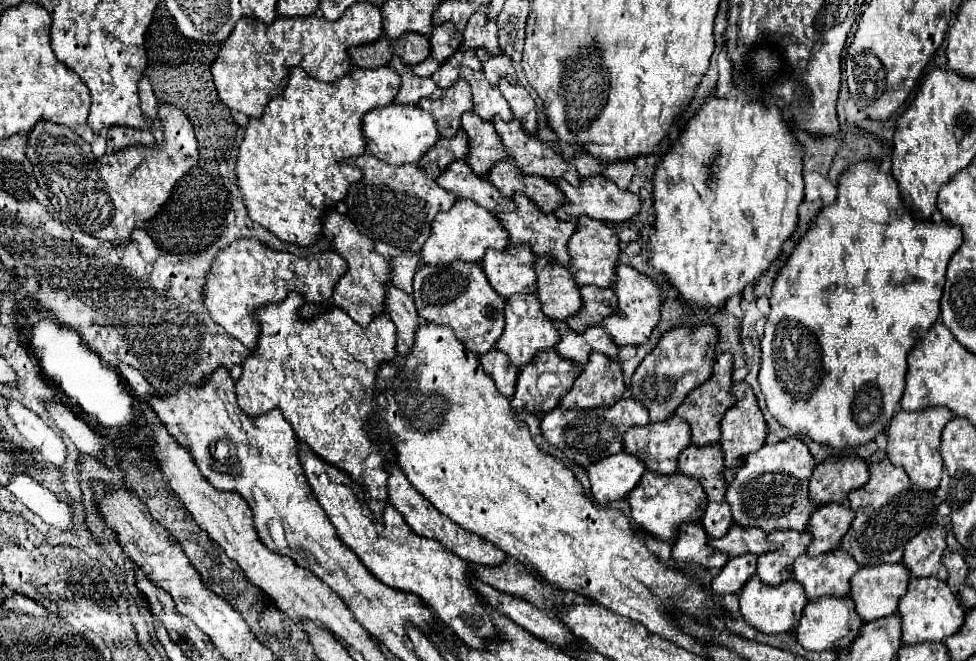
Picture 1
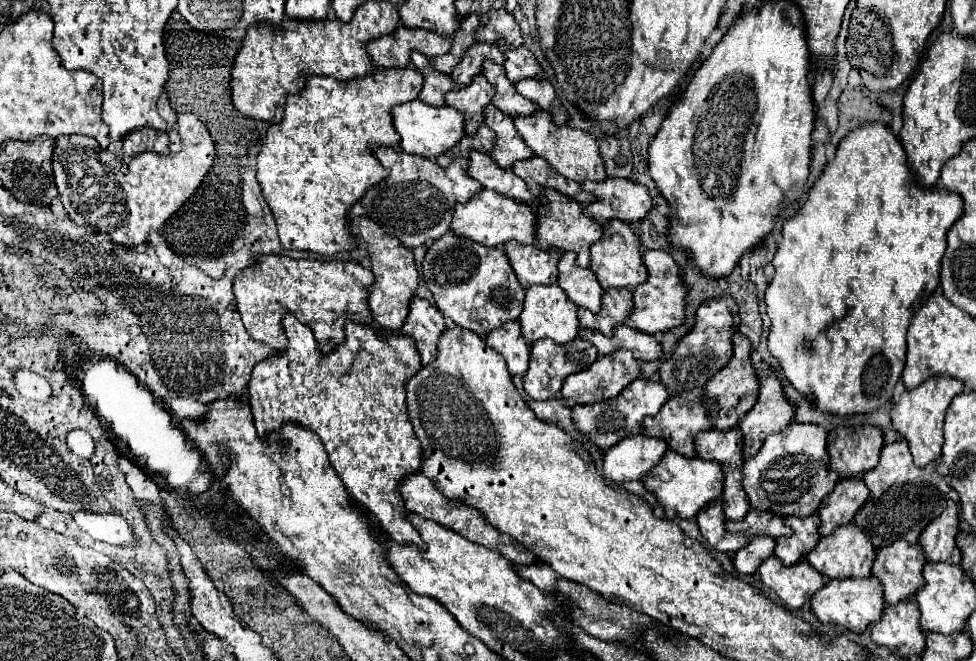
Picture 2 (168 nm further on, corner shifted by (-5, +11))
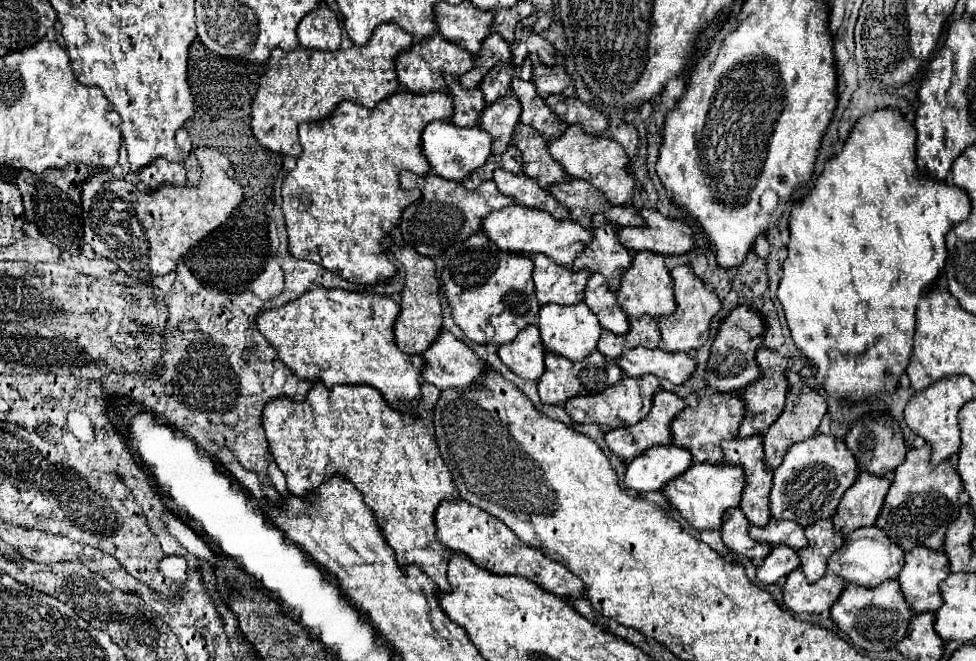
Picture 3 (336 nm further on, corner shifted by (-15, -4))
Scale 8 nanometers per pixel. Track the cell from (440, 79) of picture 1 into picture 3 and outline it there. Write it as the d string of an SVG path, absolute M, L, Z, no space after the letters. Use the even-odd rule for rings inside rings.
M511 65L495 67L495 69L491 69L485 75L485 79L483 79L483 83L479 87L483 89L485 101L489 105L495 103L497 99L501 99L501 97L505 97L505 95L511 93L511 79L513 79L513 75L515 75L515 71L513 71Z

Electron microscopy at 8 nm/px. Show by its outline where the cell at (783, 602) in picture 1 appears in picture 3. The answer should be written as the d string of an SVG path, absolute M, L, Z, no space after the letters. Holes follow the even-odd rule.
M795 569L785 579L783 599L795 613L823 613L839 599L843 587L845 583L837 575L825 575L815 583L807 583L807 577Z

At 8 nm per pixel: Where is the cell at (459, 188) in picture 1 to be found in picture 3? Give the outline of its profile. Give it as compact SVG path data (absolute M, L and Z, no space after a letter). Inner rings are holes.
M497 169L493 173L493 181L497 183L499 191L505 195L511 195L515 199L515 203L549 211L555 219L569 219L569 211L563 205L559 205L557 199L547 189L539 187L539 183L535 179L531 179L523 173L515 175L515 173Z

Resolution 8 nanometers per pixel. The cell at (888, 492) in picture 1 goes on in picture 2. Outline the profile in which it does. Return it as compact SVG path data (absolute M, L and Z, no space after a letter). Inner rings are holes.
M903 438L883 446L879 466L869 470L863 480L869 488L869 498L857 510L853 524L861 528L865 536L869 536L875 548L889 546L895 540L907 540L909 544L917 544L917 538L923 528L933 522L947 506L945 494L949 492L949 486L945 478L939 476L935 464L917 468Z

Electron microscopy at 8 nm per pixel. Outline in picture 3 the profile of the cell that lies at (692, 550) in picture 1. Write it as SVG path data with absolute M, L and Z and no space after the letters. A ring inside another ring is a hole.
M739 507L727 511L723 517L723 527L721 527L723 543L731 551L735 551L735 553L739 553L751 561L765 559L767 553L771 551L771 545L769 543L755 543L749 537L747 529L749 529L749 521L743 515L743 511L739 511Z

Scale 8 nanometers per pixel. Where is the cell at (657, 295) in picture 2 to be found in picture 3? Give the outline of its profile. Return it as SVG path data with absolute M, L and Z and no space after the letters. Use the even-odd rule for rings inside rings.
M677 265L671 271L673 279L675 279L675 299L677 299L677 311L669 317L657 319L659 329L661 329L661 347L667 351L693 351L705 345L705 341L709 339L709 327L711 327L711 319L717 315L717 311L721 309L719 297L707 289L707 285L693 273L693 269L689 265Z

